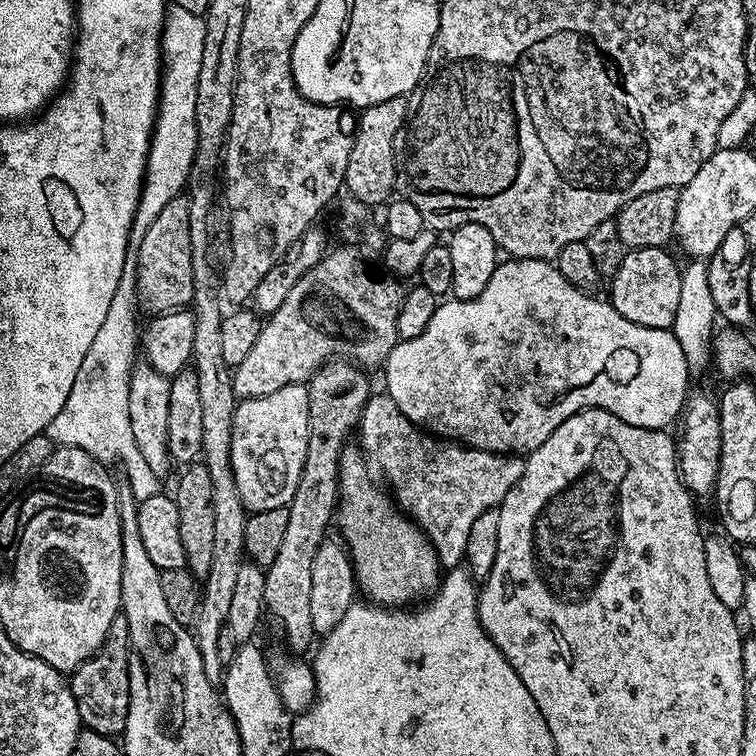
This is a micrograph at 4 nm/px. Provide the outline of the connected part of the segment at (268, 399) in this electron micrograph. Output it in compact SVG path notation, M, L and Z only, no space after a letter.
M305 385L282 386L282 390L274 390L274 394L251 396L250 399L237 403L232 419L230 462L236 489L249 513L287 508L294 498L294 490L298 490L298 478L302 478L302 462L306 462L307 441L308 389Z

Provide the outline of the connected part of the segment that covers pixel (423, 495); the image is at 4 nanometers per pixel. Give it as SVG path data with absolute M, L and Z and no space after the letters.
M386 394L369 395L360 415L359 436L361 440L359 443L367 459L375 467L377 464L381 474L388 479L387 487L397 505L424 531L441 565L448 570L457 567L464 560L466 542L470 538L470 526L474 526L478 514L491 508L499 508L506 494L510 494L510 490L524 473L523 455L485 452L482 448L469 448L447 438L437 438L414 422L410 422L410 418L406 418L406 414L398 410L398 402L394 402L394 398Z

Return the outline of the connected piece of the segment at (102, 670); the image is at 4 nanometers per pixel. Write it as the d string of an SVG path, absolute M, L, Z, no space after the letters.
M123 614L110 622L108 637L100 649L82 666L70 674L70 687L78 706L81 725L89 732L97 732L109 738L123 733L130 706L130 674L128 673L128 623Z

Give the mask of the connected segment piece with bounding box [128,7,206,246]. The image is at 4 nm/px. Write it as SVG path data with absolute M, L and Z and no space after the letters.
M173 7L164 18L162 37L162 75L160 77L160 106L156 109L156 129L148 151L148 169L144 171L144 185L134 214L128 243L139 246L146 238L146 230L158 218L169 202L187 189L194 150L198 146L198 78L202 74L202 56L206 50L206 19L190 14L190 10Z

